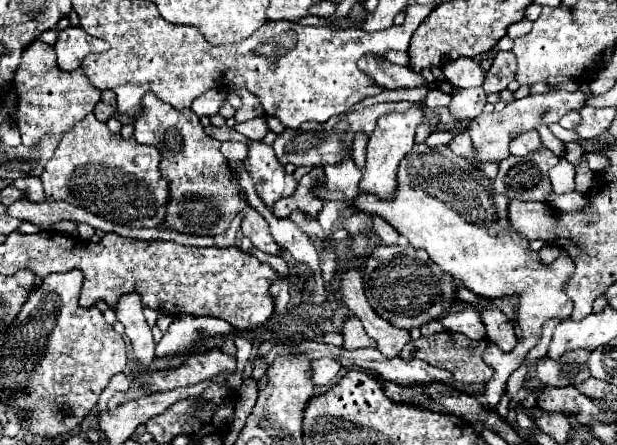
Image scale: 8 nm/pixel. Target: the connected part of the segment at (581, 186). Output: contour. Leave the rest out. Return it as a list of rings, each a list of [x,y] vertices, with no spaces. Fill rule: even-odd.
[[[583,157],[581,165],[577,167],[577,175],[575,175],[575,191],[585,195],[585,191],[589,191],[589,187],[593,185],[593,179],[595,179],[595,173],[589,169],[589,165],[587,165],[587,161]]]

